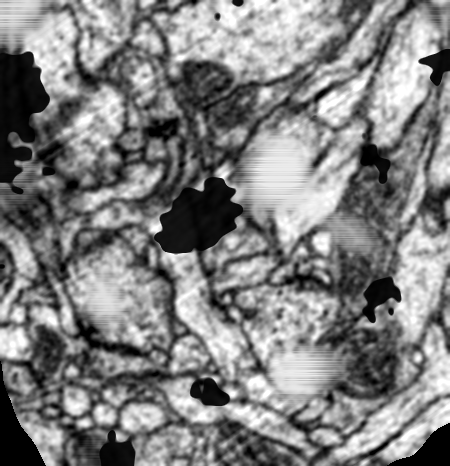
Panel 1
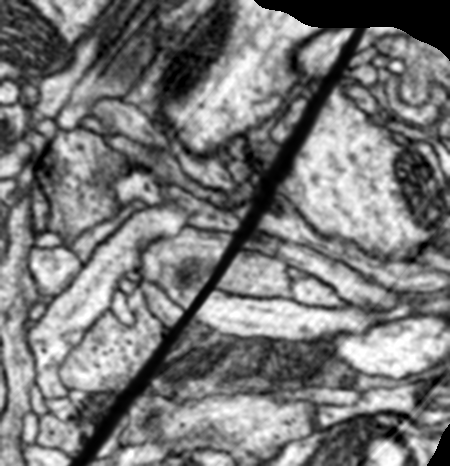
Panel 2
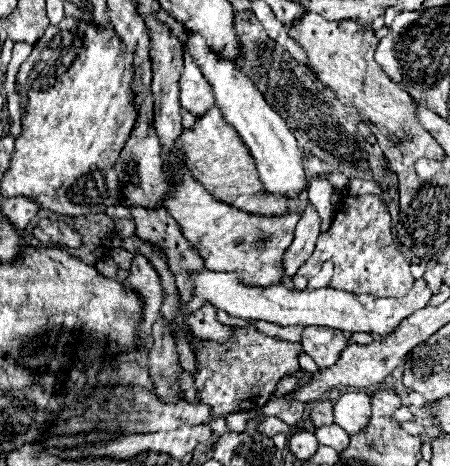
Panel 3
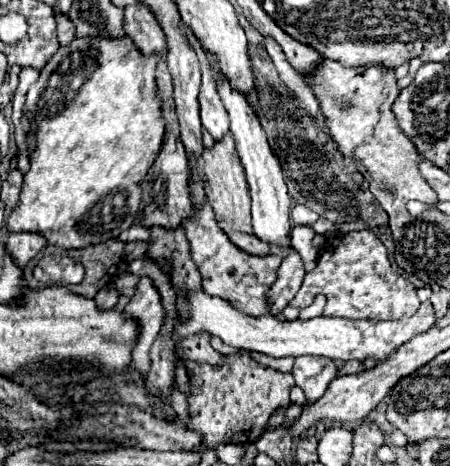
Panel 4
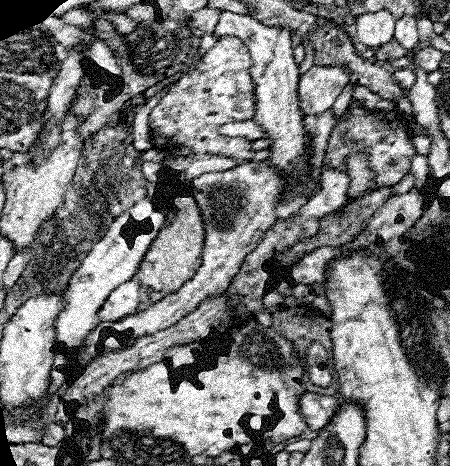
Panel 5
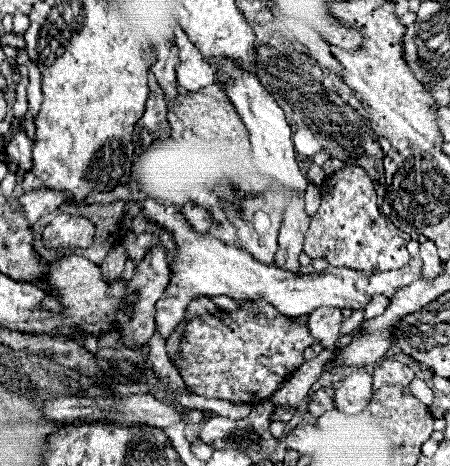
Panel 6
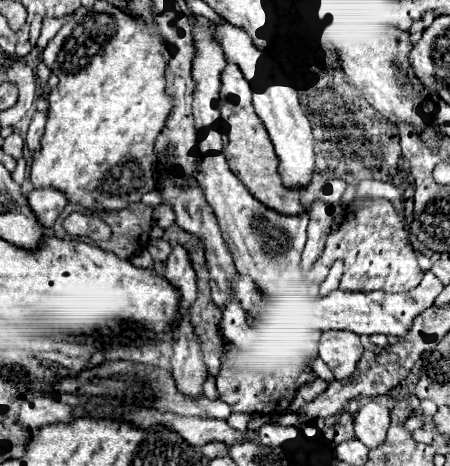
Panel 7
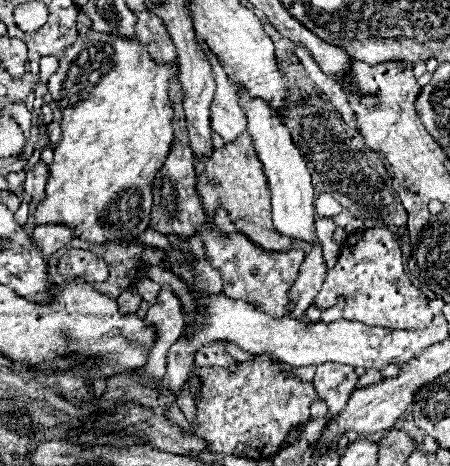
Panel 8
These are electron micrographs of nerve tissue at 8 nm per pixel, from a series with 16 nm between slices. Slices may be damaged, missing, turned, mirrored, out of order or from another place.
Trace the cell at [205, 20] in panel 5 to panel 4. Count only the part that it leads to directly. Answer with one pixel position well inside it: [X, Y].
[439, 299]

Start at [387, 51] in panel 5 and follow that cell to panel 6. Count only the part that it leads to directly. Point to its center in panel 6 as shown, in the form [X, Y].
[322, 399]

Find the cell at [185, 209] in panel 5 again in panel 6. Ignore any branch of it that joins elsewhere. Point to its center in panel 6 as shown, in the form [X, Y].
[204, 124]

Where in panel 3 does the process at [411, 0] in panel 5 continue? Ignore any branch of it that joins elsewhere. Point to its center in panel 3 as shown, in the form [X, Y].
[380, 463]

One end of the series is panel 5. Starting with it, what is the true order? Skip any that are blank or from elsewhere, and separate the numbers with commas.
5, 7, 2, 3, 4, 8, 1, 6

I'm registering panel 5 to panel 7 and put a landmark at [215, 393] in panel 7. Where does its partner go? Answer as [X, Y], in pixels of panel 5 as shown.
[405, 179]

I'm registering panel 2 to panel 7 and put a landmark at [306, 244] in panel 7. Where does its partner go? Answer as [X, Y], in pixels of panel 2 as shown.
[168, 301]

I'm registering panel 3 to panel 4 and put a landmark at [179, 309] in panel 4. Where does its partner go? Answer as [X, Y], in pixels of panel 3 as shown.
[179, 288]

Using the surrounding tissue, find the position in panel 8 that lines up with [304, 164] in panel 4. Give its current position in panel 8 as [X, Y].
[329, 154]

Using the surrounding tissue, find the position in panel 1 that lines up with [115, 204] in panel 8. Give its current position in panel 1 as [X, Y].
[206, 70]

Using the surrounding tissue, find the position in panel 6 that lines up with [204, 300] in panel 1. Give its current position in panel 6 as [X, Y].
[293, 283]

